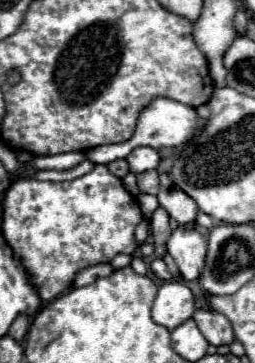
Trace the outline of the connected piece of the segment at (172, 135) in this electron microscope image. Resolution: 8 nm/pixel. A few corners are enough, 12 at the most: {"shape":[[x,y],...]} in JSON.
{"shape":[[153,99],[129,141],[95,147],[91,163],[125,159],[135,147],[177,147],[197,131],[193,107]]}

